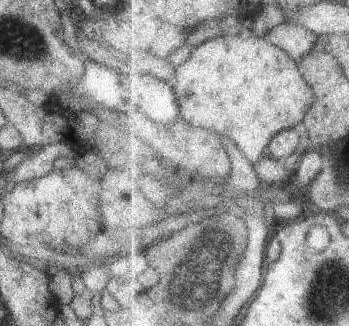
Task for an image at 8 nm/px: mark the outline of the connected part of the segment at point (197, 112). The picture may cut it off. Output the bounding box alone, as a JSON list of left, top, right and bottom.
[176,32,317,164]

